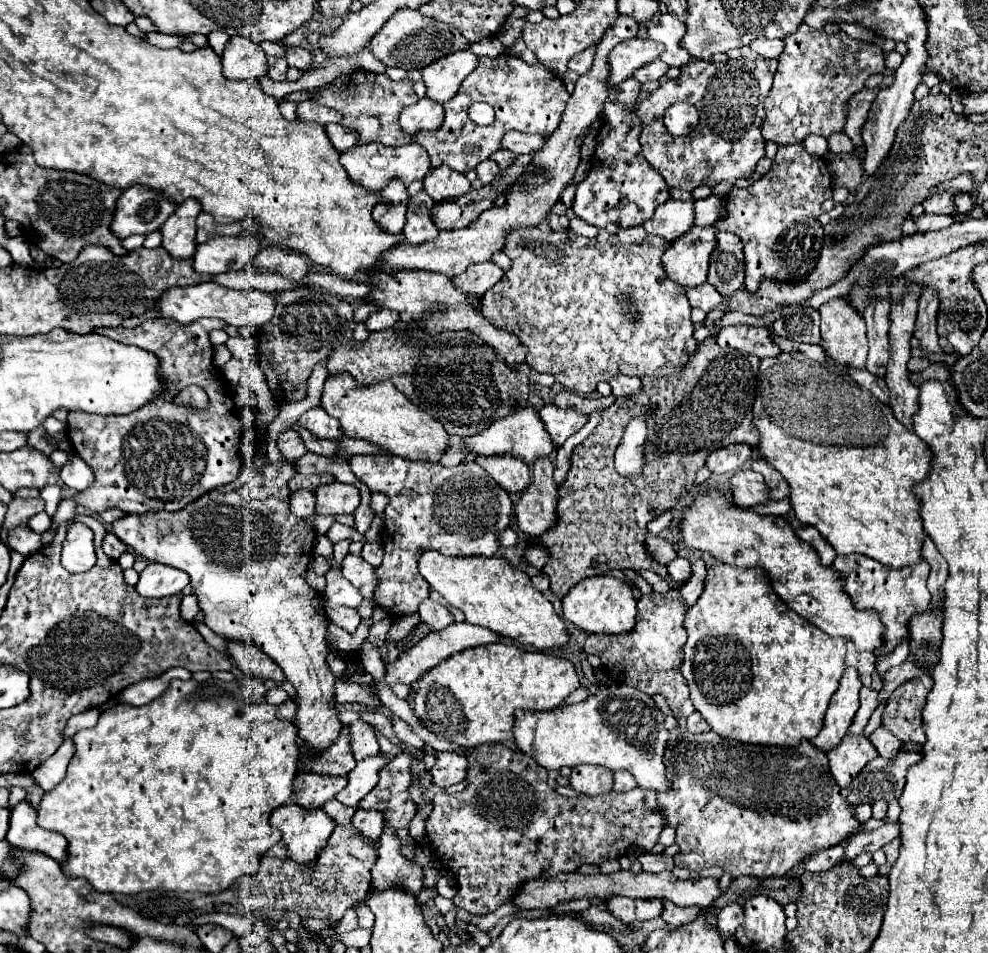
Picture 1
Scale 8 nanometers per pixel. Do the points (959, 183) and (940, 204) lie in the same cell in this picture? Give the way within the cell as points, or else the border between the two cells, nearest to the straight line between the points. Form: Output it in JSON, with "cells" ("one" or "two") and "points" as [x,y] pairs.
{"cells":"two","points":[[931,195],[939,194],[940,192],[943,192],[947,189],[955,189],[955,191],[958,192],[958,194]]}

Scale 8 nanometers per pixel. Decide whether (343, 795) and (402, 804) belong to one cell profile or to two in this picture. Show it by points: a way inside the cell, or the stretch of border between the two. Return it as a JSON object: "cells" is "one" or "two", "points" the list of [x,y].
{"cells":"two","points":[[355,807],[358,805],[358,802],[362,801],[362,798],[365,798],[378,785],[379,775],[381,774],[381,771],[393,760],[393,758]]}

